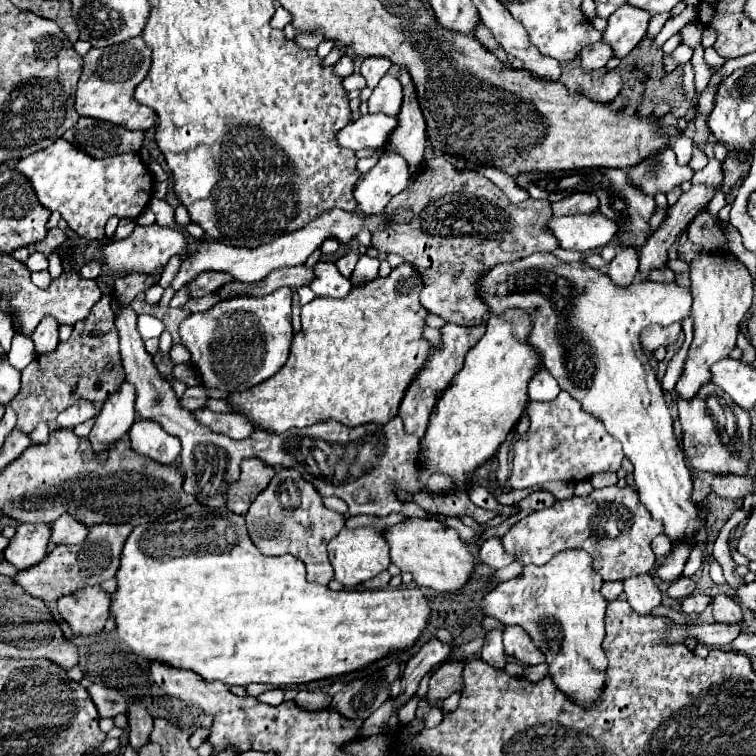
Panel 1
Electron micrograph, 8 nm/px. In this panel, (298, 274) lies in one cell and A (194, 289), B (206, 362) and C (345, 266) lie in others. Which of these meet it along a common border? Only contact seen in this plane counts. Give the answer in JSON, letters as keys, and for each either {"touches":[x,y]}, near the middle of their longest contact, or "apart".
{"A":{"touches":[223,286]},"B":{"touches":[257,296]},"C":"apart"}

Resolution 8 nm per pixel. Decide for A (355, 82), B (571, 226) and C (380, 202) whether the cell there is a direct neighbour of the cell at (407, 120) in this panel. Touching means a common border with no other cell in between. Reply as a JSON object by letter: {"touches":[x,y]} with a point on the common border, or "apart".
{"A":"apart","B":"apart","C":{"touches":[401,155]}}

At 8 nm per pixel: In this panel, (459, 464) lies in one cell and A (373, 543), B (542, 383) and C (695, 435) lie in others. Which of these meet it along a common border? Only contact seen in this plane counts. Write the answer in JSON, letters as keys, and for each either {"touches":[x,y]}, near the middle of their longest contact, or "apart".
{"A":"apart","B":{"touches":[529,382]},"C":"apart"}

